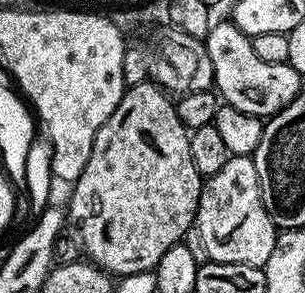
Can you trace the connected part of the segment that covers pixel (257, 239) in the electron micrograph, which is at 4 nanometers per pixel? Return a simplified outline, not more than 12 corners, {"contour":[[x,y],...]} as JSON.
{"contour":[[252,155],[203,180],[194,231],[211,262],[263,267],[278,228]]}

